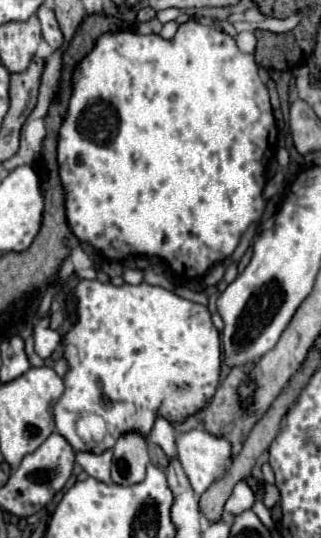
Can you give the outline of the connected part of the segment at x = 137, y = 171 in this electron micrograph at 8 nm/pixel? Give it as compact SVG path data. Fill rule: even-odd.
M197 22L181 24L173 40L165 40L159 34L141 36L135 32L107 32L97 40L93 52L85 56L75 70L69 110L59 132L59 174L67 194L65 208L69 228L79 240L95 246L107 260L123 260L129 254L149 254L163 258L179 276L201 278L213 264L229 258L239 246L239 240L249 224L261 218L265 208L265 168L275 152L275 144L271 142L273 136L277 136L277 124L273 118L269 92L259 80L255 54L241 52L233 36Z

